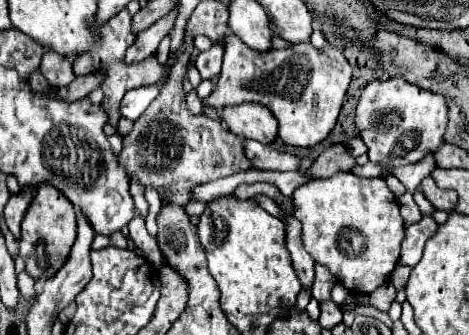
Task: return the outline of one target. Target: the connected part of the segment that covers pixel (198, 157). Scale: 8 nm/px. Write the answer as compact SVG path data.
M185 33L177 61L171 67L165 85L147 111L135 121L133 131L123 139L123 151L119 155L119 161L127 167L131 177L139 177L145 185L151 185L177 205L187 205L191 201L191 191L197 185L253 169L253 163L245 157L245 143L241 137L229 133L229 129L219 121L189 113L185 105L183 79L191 53L193 35Z

